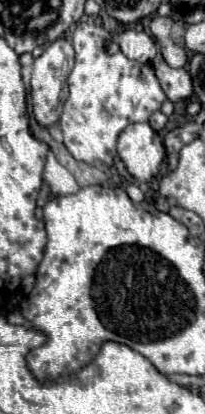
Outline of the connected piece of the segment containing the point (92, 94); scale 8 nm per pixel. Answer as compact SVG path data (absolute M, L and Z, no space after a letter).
M87 21L77 23L73 31L73 47L77 55L73 71L67 79L69 97L63 105L59 127L63 131L65 147L75 159L83 163L101 161L111 167L117 155L115 145L119 133L129 123L149 121L149 117L161 109L167 95L163 93L151 65L133 61L121 51L115 55L105 53L105 37L109 37L109 33L103 27Z

